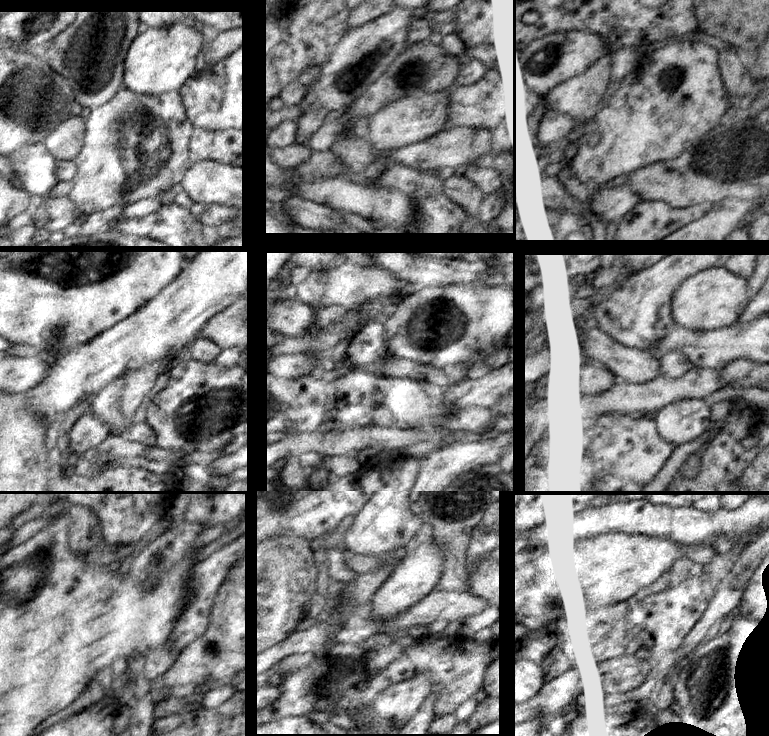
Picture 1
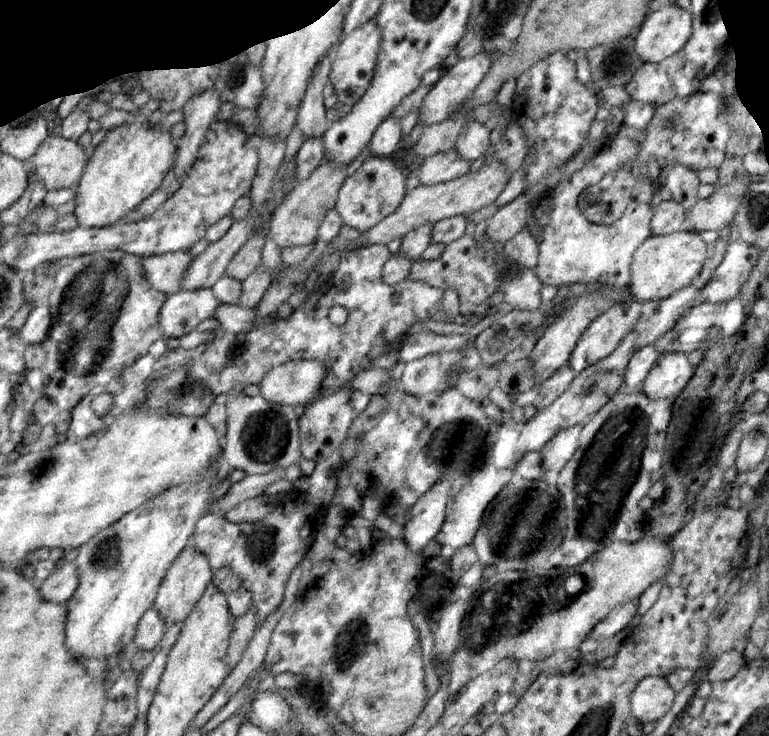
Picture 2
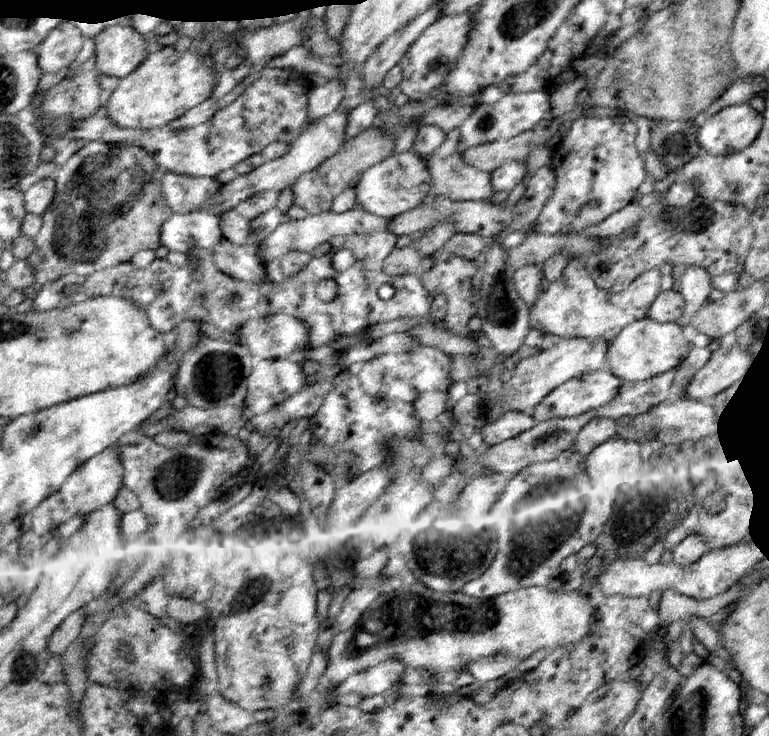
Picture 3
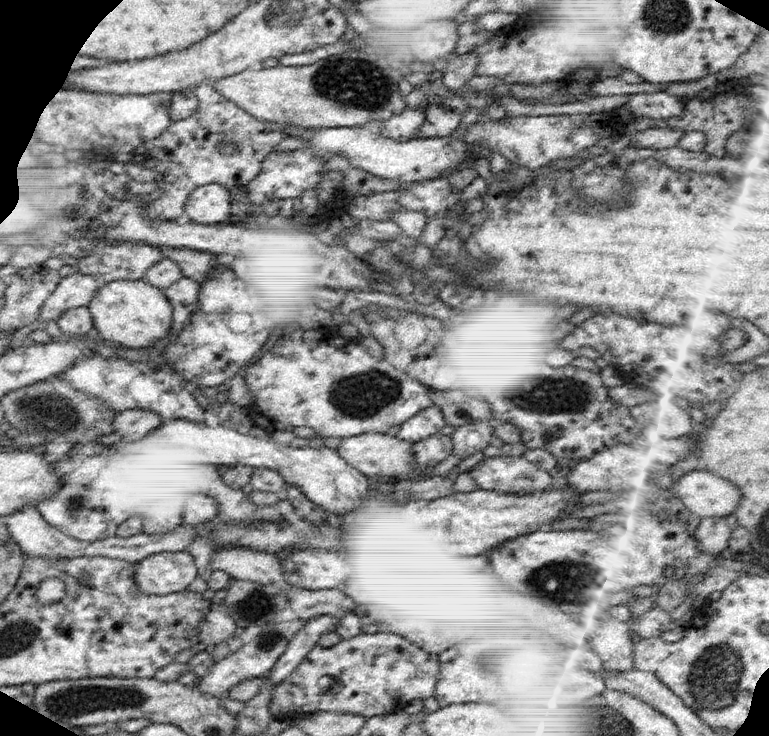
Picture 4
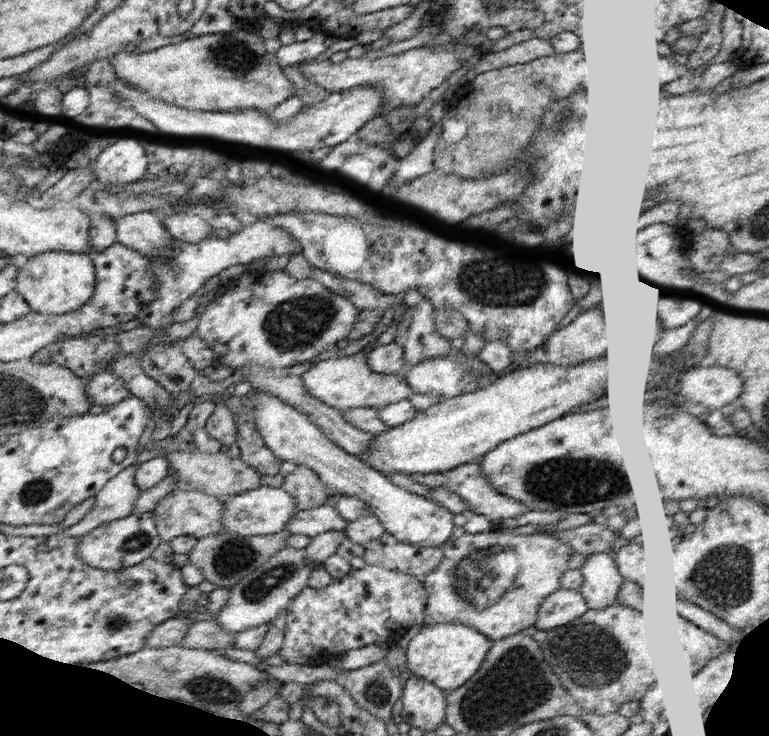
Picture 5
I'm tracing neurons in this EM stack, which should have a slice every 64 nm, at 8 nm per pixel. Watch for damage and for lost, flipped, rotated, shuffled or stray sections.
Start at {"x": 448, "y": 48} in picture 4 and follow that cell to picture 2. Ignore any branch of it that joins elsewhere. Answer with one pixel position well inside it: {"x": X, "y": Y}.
{"x": 652, "y": 698}

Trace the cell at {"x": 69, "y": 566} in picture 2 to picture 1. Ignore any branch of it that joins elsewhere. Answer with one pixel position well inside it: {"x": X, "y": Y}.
{"x": 17, "y": 375}

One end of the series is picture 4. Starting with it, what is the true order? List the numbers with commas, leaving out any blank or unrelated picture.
4, 5, 1, 3, 2

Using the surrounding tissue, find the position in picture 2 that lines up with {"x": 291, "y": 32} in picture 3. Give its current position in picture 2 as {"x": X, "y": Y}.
{"x": 218, "y": 86}

